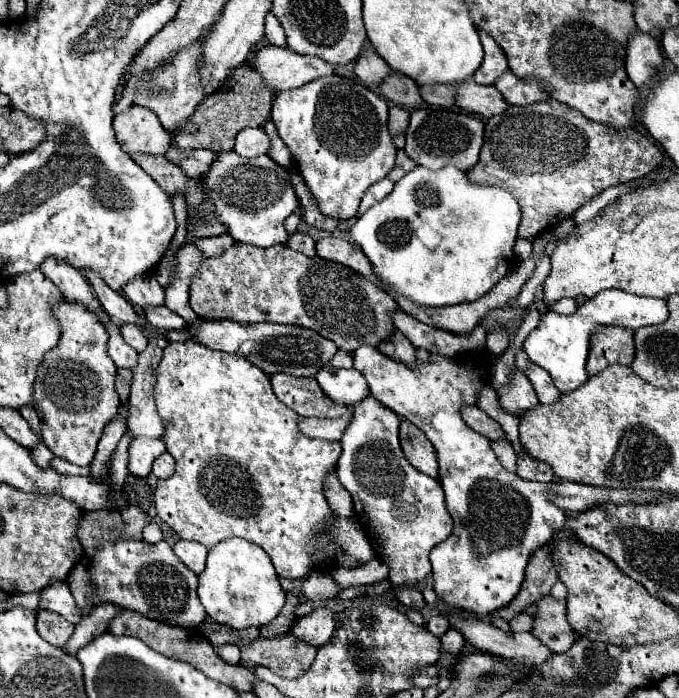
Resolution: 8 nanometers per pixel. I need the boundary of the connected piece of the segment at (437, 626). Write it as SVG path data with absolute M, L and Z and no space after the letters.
M434 615L430 621L428 621L428 631L430 633L434 633L436 637L442 637L448 629L450 629L450 623L446 621L446 617L442 617L442 615Z

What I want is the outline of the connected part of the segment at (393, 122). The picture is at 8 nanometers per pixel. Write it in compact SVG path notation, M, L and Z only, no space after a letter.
M392 107L392 109L390 109L388 125L390 125L392 137L394 137L394 145L396 145L398 149L404 147L404 133L406 133L406 129L408 129L408 119L410 119L408 109L404 109L404 107Z

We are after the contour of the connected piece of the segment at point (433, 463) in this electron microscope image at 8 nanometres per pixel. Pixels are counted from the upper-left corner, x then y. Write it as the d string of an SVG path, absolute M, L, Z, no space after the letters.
M402 419L400 423L400 445L404 457L412 467L430 475L432 479L438 479L438 459L434 447L426 439L424 431L420 431L416 425L412 425L406 419Z

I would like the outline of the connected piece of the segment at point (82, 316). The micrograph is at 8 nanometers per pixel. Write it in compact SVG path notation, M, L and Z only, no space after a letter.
M68 301L56 305L54 313L60 321L62 337L58 341L58 347L46 353L42 365L38 367L38 377L34 383L34 407L42 419L42 443L60 459L66 459L74 465L90 465L104 427L114 421L114 417L118 417L120 399L114 389L116 365L106 353L106 331L94 313L88 313L88 309L82 309L82 305Z

